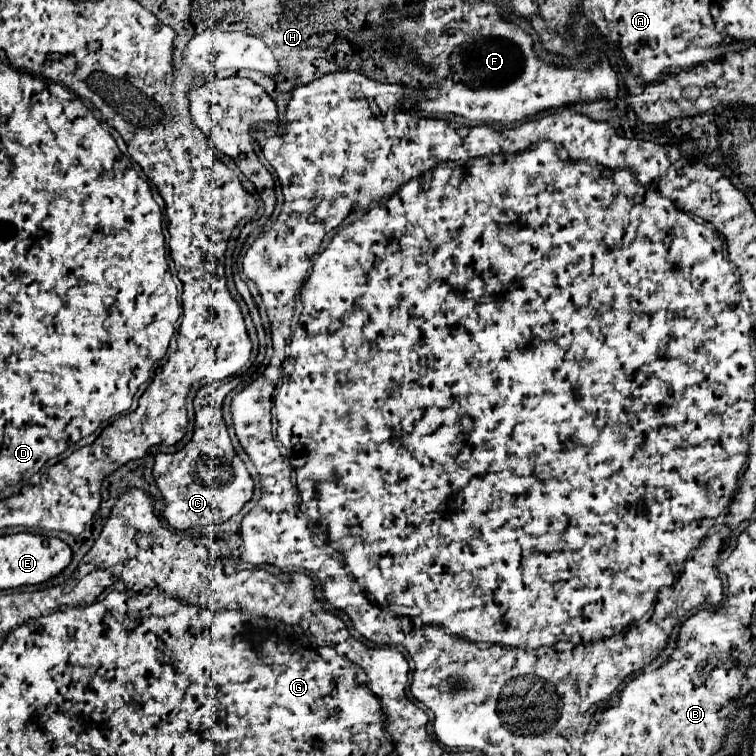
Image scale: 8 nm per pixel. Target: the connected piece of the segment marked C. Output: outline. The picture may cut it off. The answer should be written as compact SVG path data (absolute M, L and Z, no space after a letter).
M239 376L213 390L209 390L209 386L201 388L195 396L195 416L199 416L199 424L195 424L191 442L175 454L155 456L153 476L165 498L163 516L171 528L189 530L223 524L235 516L253 496L253 480L241 458L237 458L227 424L223 420L223 400L242 379L246 377Z

